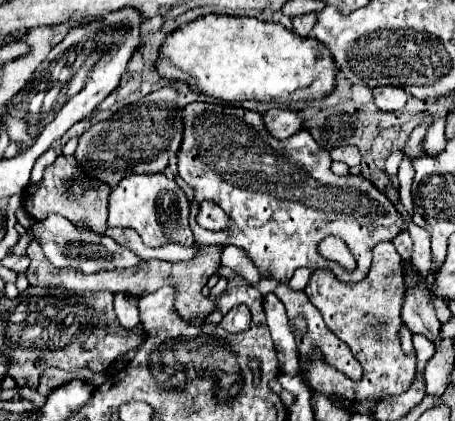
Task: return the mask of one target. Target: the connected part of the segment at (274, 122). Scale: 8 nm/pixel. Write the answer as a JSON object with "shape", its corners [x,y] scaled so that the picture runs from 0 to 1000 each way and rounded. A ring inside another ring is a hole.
{"shape":[[[600,257],[587,271],[578,271],[578,299],[591,309],[591,318],[600,328],[626,333],[626,328],[635,328],[644,314],[653,314],[662,304],[662,285],[640,261]]]}

